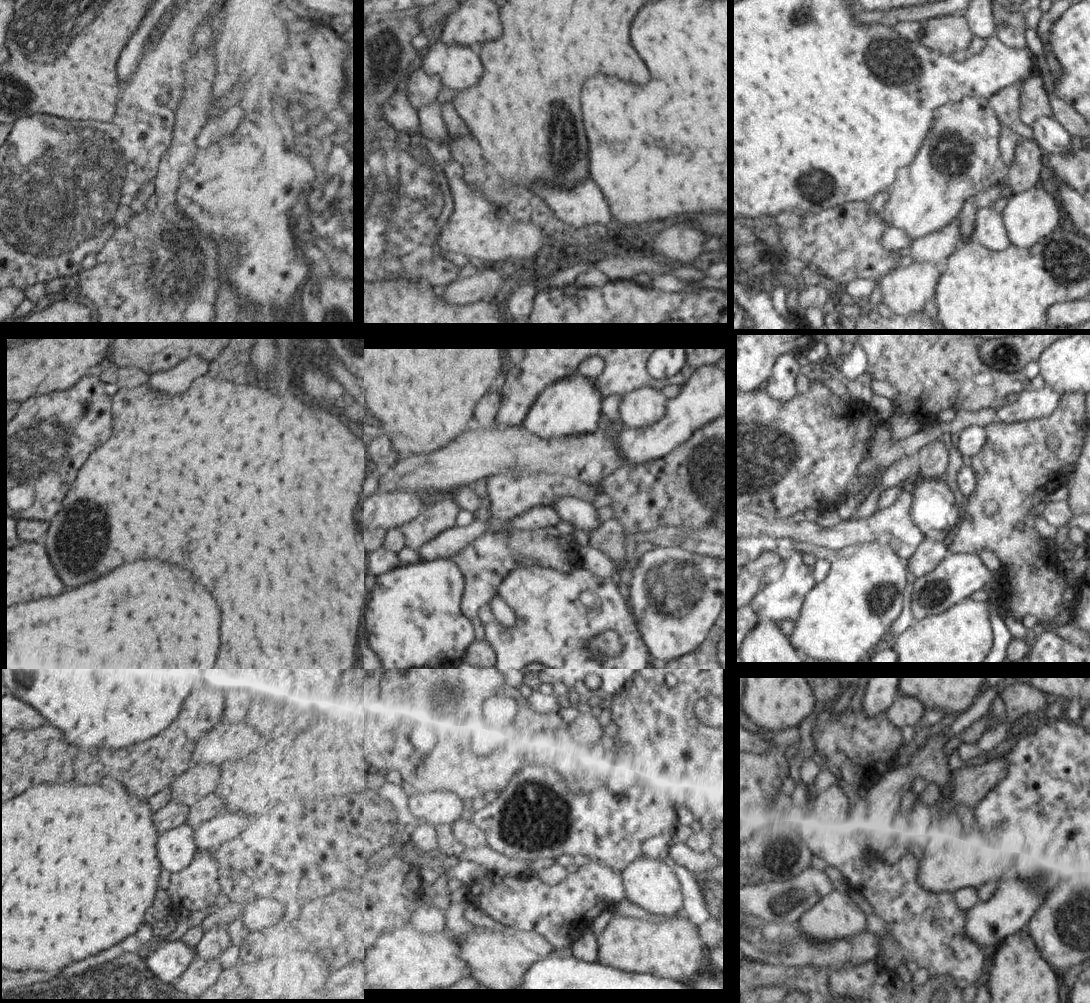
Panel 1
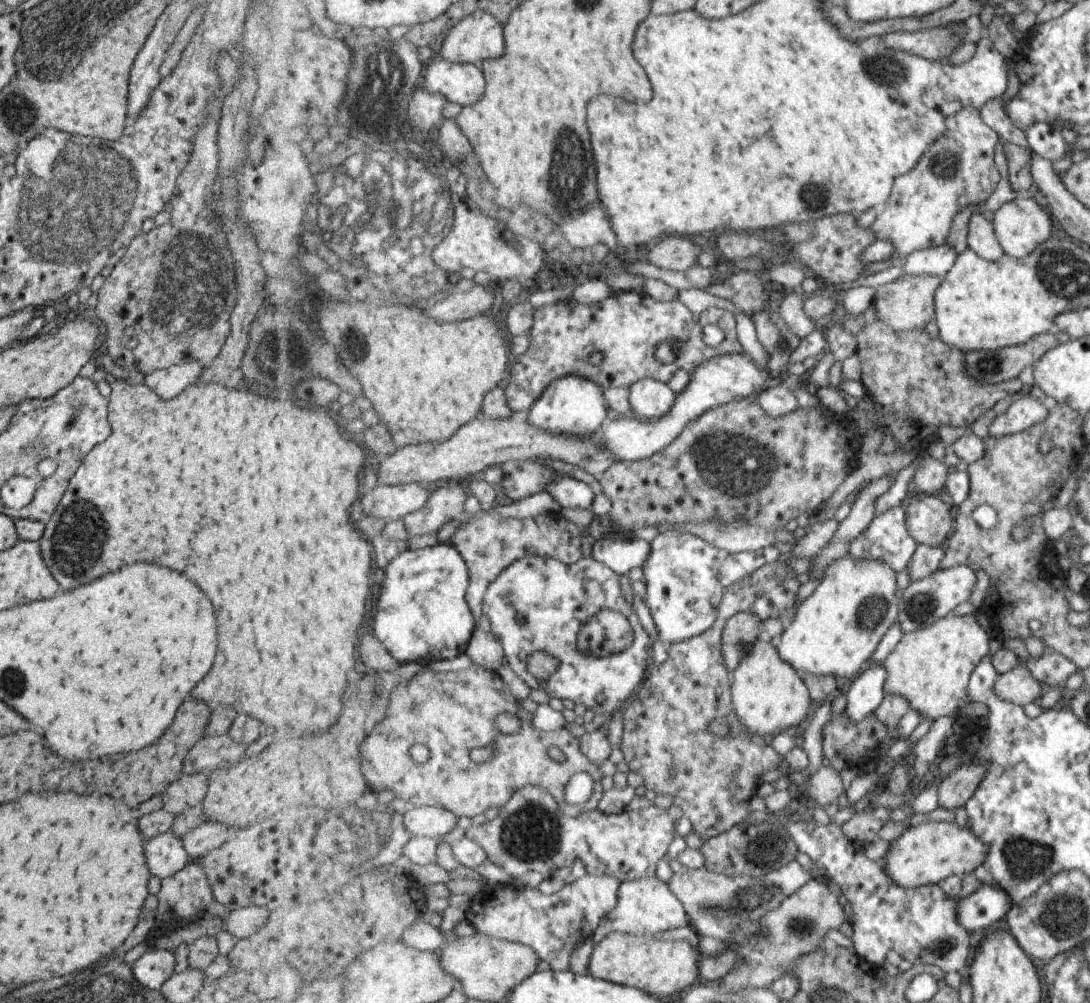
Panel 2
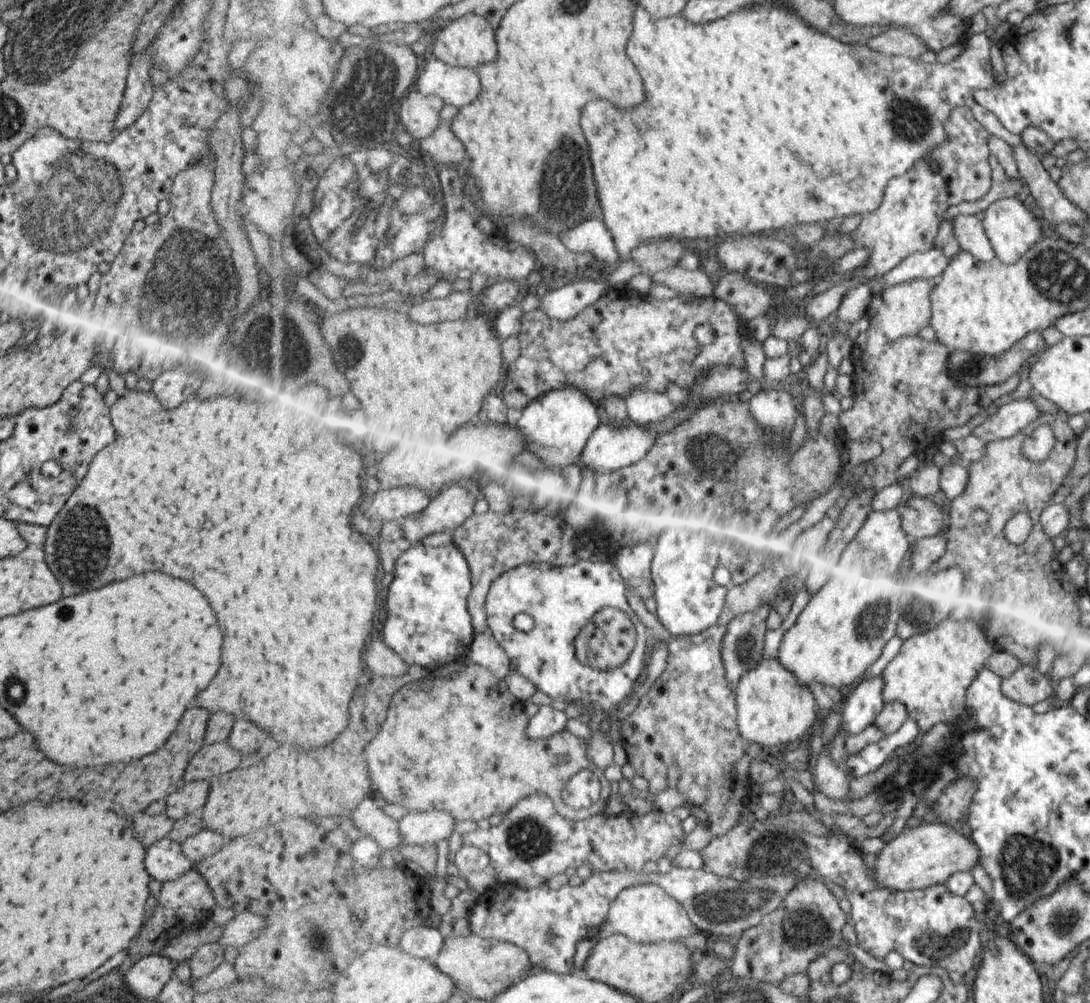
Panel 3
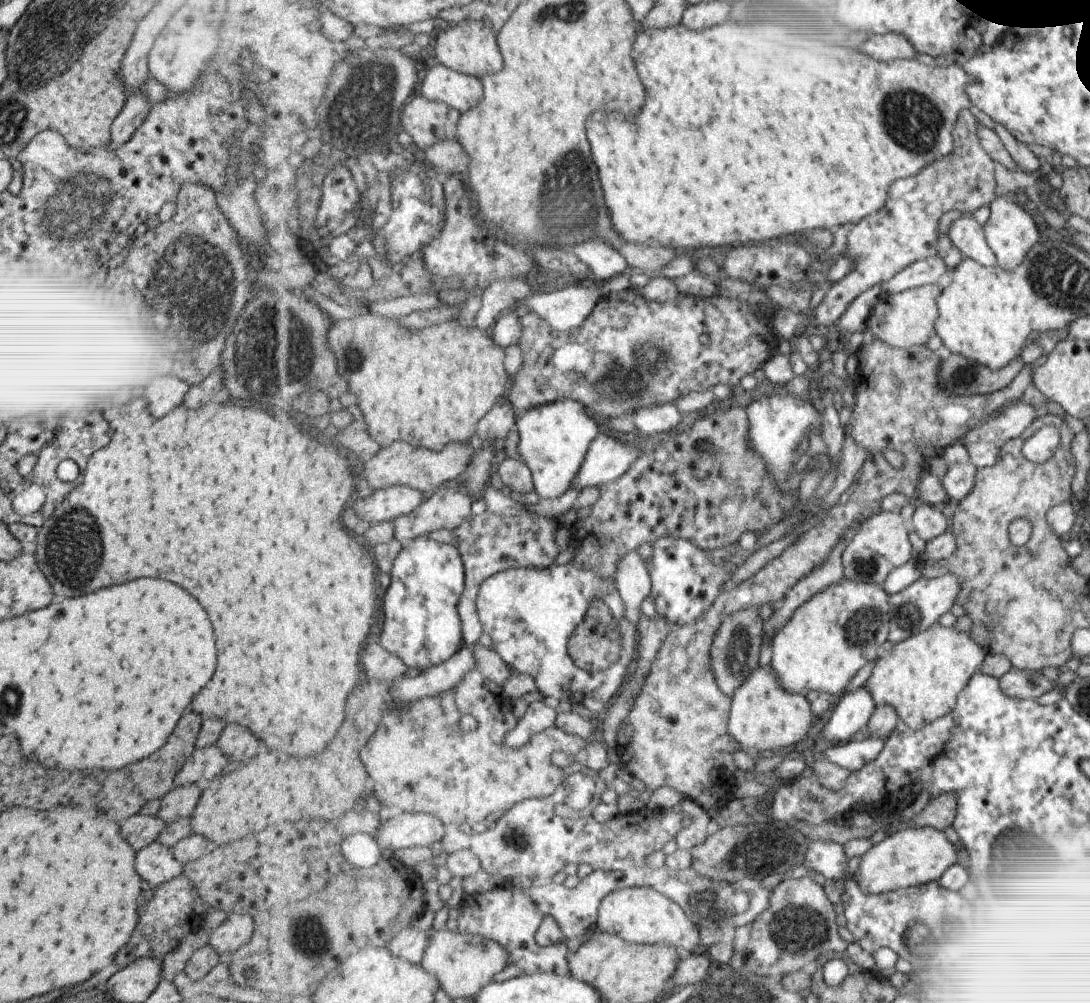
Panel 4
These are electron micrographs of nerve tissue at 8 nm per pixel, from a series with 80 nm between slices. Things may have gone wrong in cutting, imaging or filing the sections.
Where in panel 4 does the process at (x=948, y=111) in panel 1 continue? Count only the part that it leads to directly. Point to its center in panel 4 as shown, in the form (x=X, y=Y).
(x=908, y=229)

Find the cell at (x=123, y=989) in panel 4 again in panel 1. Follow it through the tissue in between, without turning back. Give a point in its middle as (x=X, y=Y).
(x=168, y=963)

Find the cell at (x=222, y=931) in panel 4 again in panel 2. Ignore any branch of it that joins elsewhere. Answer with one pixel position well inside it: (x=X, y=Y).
(x=245, y=922)

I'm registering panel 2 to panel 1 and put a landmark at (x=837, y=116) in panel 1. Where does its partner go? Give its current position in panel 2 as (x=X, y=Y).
(x=835, y=123)

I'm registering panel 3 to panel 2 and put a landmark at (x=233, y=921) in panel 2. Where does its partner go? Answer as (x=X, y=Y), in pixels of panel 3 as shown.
(x=238, y=923)

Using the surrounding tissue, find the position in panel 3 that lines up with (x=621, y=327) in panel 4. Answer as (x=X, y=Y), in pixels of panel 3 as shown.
(x=616, y=325)

